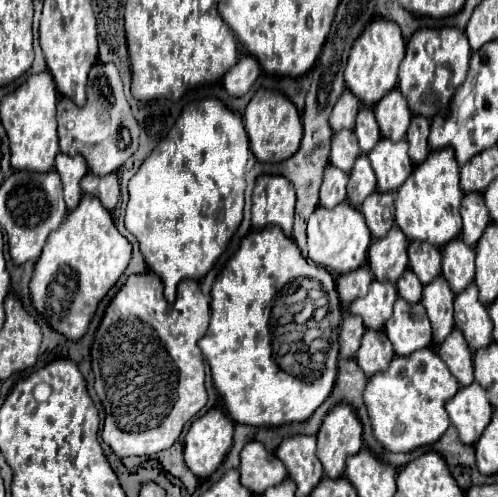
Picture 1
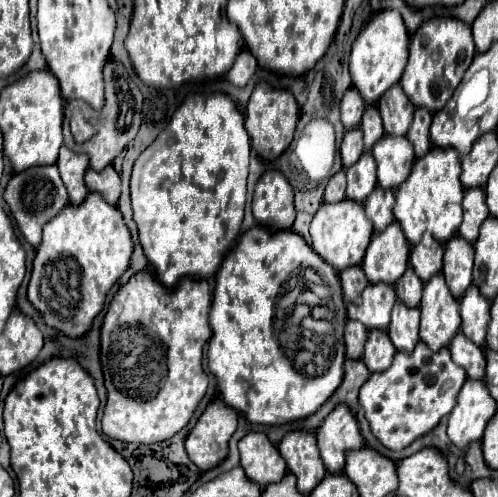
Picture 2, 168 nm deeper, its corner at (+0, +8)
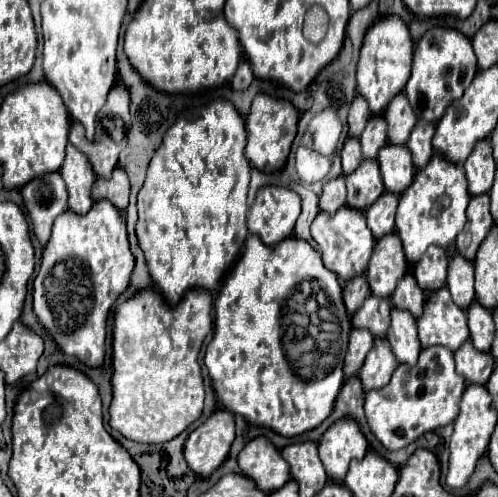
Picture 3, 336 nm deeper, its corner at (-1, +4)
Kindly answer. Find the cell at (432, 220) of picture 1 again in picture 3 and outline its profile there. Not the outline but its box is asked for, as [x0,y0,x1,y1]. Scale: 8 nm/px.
[395,154,471,264]

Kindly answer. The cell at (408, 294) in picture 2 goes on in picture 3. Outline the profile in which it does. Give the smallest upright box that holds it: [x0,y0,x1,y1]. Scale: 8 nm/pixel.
[391,274,425,318]

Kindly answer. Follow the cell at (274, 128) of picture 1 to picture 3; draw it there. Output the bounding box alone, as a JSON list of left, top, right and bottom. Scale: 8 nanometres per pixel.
[245,92,299,174]

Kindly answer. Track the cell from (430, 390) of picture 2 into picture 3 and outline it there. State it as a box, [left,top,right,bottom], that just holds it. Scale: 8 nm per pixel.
[365,346,465,450]

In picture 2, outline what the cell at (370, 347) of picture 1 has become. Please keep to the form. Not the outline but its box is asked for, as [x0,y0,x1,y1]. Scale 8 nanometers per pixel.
[364,330,396,372]

